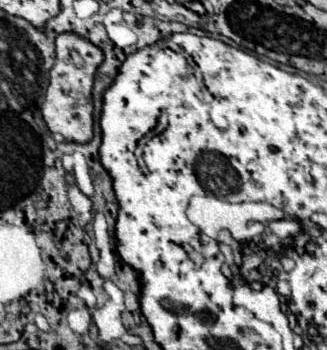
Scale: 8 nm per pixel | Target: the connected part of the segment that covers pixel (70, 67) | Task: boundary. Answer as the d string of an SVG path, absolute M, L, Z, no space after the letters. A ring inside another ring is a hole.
M70 32L56 38L56 64L50 70L50 86L42 104L42 116L54 136L78 144L86 144L92 140L92 86L94 74L102 62L104 52L84 36Z

